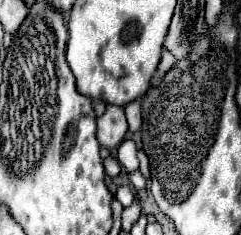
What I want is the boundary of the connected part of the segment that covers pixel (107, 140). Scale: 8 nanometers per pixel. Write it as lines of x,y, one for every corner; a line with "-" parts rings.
107,106
105,114
97,118
97,138
103,148
117,148
127,134
127,120
121,106

